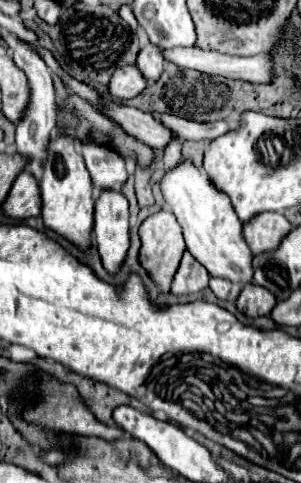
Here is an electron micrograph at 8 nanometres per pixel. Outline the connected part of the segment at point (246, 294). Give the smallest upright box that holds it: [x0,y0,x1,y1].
[236,285,276,319]

